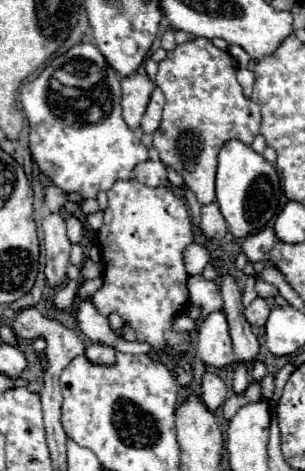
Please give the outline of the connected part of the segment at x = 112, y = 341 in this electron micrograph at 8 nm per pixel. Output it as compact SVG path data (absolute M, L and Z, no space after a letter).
M91 298L81 300L77 304L77 318L79 318L79 330L91 338L93 342L99 344L107 344L111 348L115 348L117 352L127 352L127 354L147 354L151 352L149 344L141 344L141 342L127 342L121 336L117 336L111 328L107 317L101 316L95 308Z

